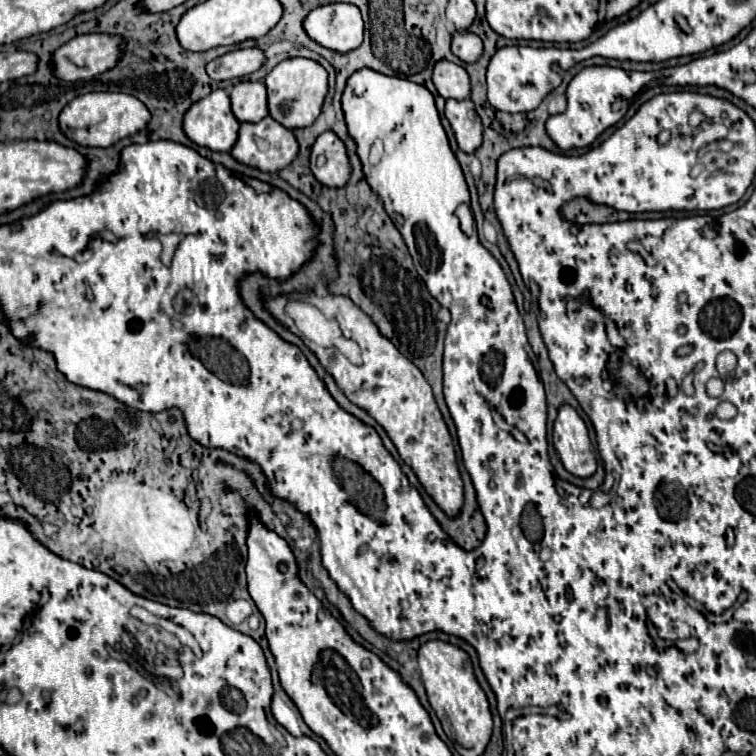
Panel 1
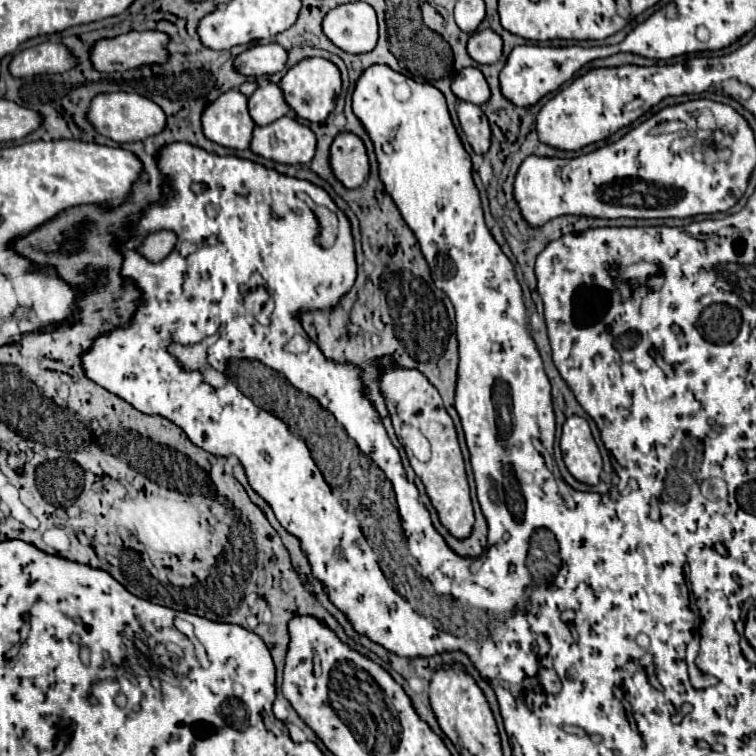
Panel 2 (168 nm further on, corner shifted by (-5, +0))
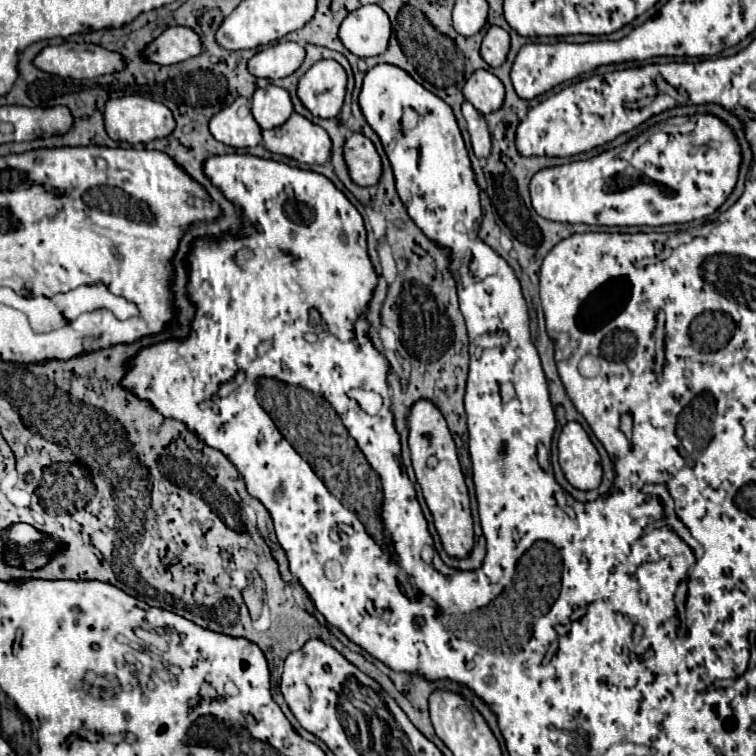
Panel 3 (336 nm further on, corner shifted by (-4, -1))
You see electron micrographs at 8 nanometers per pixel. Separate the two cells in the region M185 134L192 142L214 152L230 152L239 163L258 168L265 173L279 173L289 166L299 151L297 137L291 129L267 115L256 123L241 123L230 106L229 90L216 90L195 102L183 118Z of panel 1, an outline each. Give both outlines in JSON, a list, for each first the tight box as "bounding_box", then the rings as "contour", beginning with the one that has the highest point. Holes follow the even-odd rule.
[{"bounding_box":[183,90,241,152],"contour":[[[229,90],[210,92],[202,100],[195,102],[183,118],[183,128],[190,140],[214,152],[230,152],[237,142],[240,127],[241,122],[237,120],[232,106],[230,106]]]},{"bounding_box":[230,115,299,173],"contour":[[[267,115],[260,122],[241,123],[239,137],[230,154],[239,163],[258,168],[258,170],[265,173],[279,173],[297,157],[299,147],[297,137],[295,137],[291,129],[285,128],[273,117]]]}]

